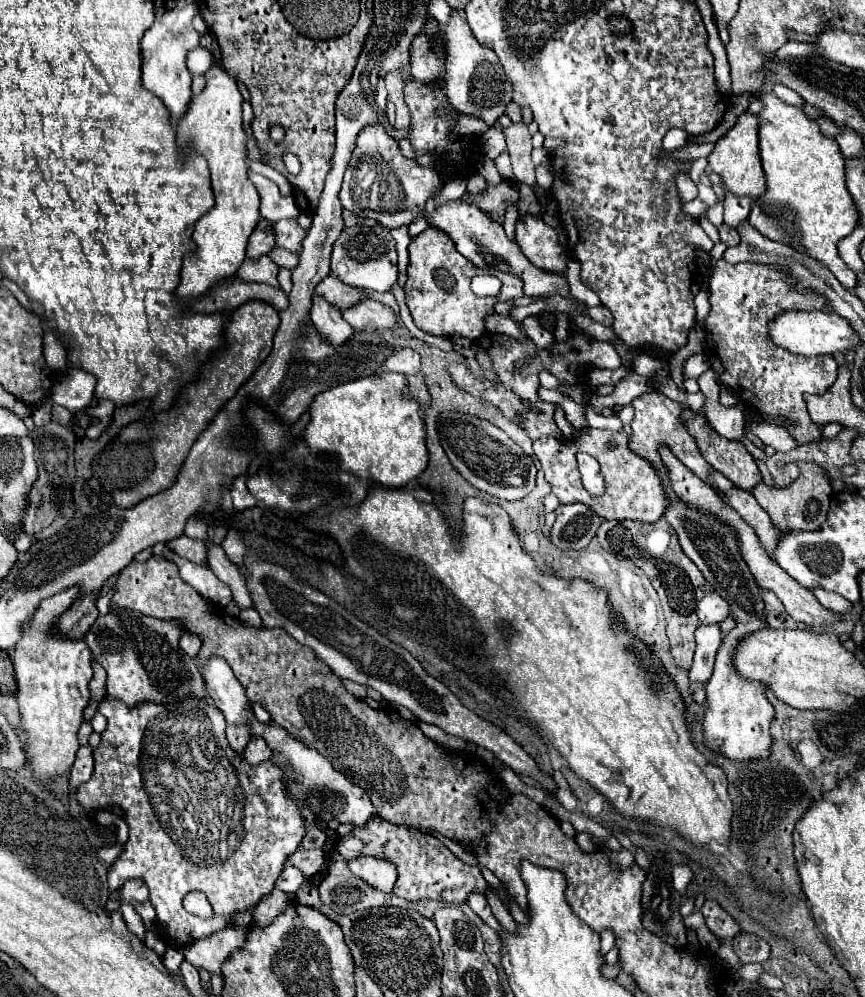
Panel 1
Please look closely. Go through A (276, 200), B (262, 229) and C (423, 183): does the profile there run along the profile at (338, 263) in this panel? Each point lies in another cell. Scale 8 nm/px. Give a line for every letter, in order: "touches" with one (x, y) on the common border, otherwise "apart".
A: apart
B: apart
C: touches (384, 226)

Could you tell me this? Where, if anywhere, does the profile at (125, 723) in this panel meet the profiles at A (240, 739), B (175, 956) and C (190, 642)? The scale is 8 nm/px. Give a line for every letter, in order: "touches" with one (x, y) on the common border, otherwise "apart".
A: touches (229, 742)
B: touches (174, 946)
C: apart

